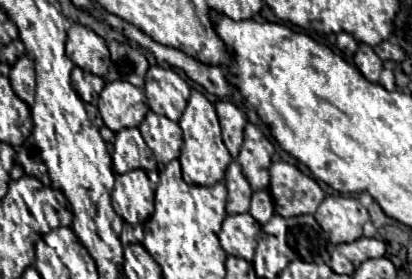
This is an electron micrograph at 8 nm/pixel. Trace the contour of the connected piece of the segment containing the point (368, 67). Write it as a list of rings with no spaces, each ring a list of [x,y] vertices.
[[[359,44],[355,58],[353,58],[355,66],[361,70],[361,74],[371,80],[371,82],[379,82],[379,72],[383,70],[383,62],[381,58],[373,52],[373,48],[369,44]]]

